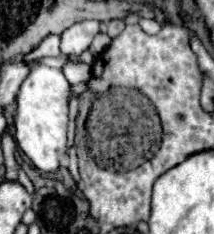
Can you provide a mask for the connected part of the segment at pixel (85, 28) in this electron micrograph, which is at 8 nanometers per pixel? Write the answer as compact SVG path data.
M84 20L78 22L62 32L60 40L60 52L62 54L82 54L88 50L92 38L100 32L100 22L98 20Z

